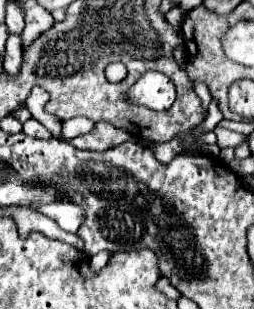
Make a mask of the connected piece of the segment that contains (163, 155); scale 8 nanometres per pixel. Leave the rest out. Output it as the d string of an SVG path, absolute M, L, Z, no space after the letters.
M177 139L169 141L169 143L161 143L161 145L153 145L151 147L153 155L157 155L159 163L169 163L179 151L181 151L181 145L177 143Z

